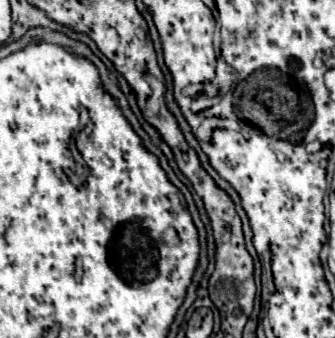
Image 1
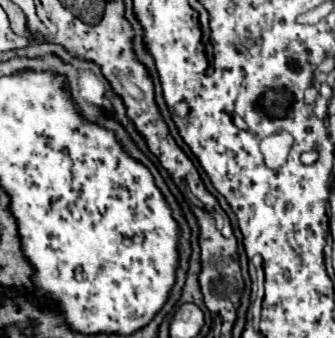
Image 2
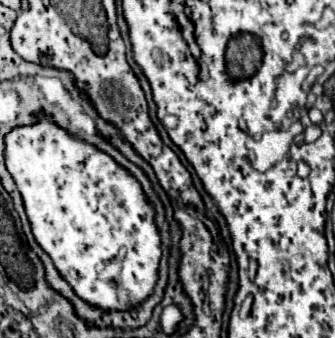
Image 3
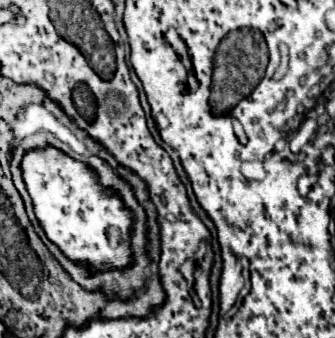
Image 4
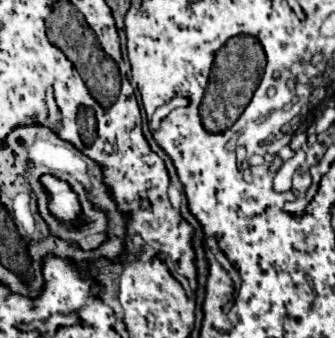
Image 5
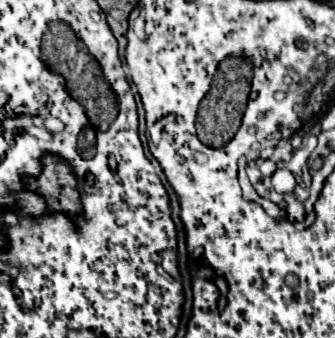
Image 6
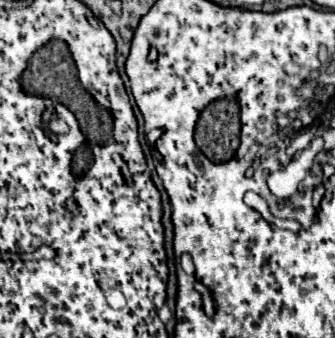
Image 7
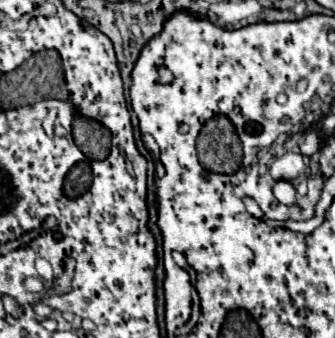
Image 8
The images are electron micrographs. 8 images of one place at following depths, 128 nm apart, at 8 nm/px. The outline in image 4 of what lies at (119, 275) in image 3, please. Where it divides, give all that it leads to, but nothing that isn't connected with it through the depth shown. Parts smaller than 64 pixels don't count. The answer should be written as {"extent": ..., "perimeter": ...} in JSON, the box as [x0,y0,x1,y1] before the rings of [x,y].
{"extent":[22,148,130,270],"perimeter":[[[46,148],[24,156],[22,176],[46,236],[58,244],[68,258],[100,270],[128,264],[130,212],[122,208],[120,200],[112,192],[100,188],[92,170],[54,148]]]}

